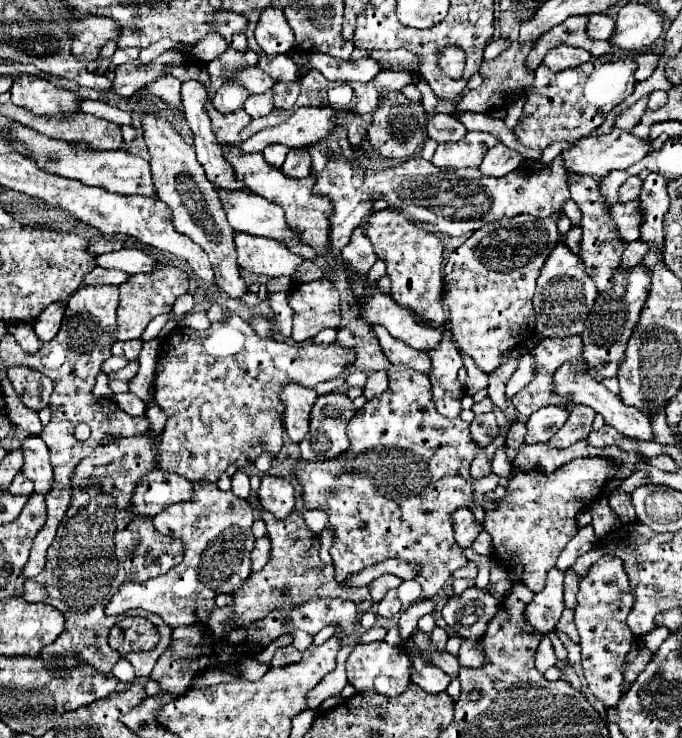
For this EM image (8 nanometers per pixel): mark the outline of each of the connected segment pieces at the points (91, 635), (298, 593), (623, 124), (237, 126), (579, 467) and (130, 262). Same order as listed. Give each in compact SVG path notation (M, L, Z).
M148 434L116 438L114 442L96 448L76 466L72 478L72 502L46 552L46 566L36 578L26 580L22 596L26 602L44 602L64 614L64 632L42 650L44 662L54 662L56 656L78 658L80 662L92 664L94 670L108 674L120 658L128 658L136 668L136 676L148 678L158 656L168 648L172 628L166 626L162 618L142 610L142 618L150 620L160 634L156 650L120 656L108 646L108 634L122 618L108 618L104 614L106 604L122 584L156 578L182 562L184 546L178 538L158 532L152 518L134 518L130 512L130 498L138 480L154 468L152 450L154 442Z
M250 492L248 500L260 510L266 526L268 526L268 534L272 538L272 550L270 550L270 562L260 570L260 572L252 572L246 582L234 590L232 598L234 602L230 606L224 608L214 608L210 612L210 618L206 620L206 626L212 630L216 624L230 620L232 614L238 616L240 624L252 624L258 618L266 618L272 610L290 610L292 606L298 606L300 602L318 596L318 598L342 598L342 600L352 600L356 602L360 612L366 612L372 608L372 596L368 588L344 588L334 580L334 566L332 564L324 564L318 556L320 550L320 540L318 534L314 534L300 512L292 510L282 522L278 522L278 518L274 518L272 514L266 514L266 510L262 510L262 504L258 504L258 494Z
M648 96L640 98L632 108L628 108L626 112L622 112L622 114L618 116L618 120L616 120L616 128L632 130L632 128L640 122L640 118L642 118L642 114L644 114L644 110L646 110L646 104L648 104Z
M206 102L206 112L212 120L212 130L216 134L216 140L226 146L226 144L240 144L240 132L242 128L252 120L244 110L232 112L232 114L218 114L218 110L214 110L212 102Z
M578 458L560 466L554 474L512 468L506 496L496 500L496 510L488 512L484 522L484 530L492 538L494 558L506 568L510 568L510 564L522 566L522 582L532 592L540 592L546 584L548 570L558 560L558 554L578 532L578 512L588 508L602 494L604 484L612 480L614 474L616 468L604 458Z
M122 248L120 252L110 252L110 254L102 254L98 256L98 266L100 268L118 268L118 270L126 270L128 274L138 274L138 272L150 272L154 270L158 262L154 258L150 258L146 252L142 250L126 250Z

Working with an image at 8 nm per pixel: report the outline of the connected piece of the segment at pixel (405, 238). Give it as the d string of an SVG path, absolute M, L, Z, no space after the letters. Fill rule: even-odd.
M396 210L372 212L366 220L364 234L374 246L378 260L386 262L386 274L392 282L392 298L400 306L406 306L432 326L446 324L446 314L442 310L442 240L424 226L416 226L412 220Z

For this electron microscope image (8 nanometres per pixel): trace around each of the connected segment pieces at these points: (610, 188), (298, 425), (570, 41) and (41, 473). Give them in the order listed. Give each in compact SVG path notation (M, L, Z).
M614 170L608 176L600 178L600 184L602 184L600 190L610 204L618 202L618 188L622 186L622 182L626 182L628 176L632 176L632 170Z
M286 384L282 390L282 402L286 406L284 426L294 444L302 442L302 438L308 432L310 410L312 410L316 398L318 398L318 394L314 390L298 386L298 384Z
M574 16L574 18L566 18L566 22L554 26L552 30L548 30L546 34L542 34L542 38L538 38L530 50L530 58L526 58L526 62L530 62L530 70L536 70L544 58L544 54L560 44L568 44L568 46L578 46L588 50L592 56L602 56L610 50L610 42L602 42L602 40L592 40L586 34L586 22L588 16Z
M28 436L22 444L22 450L26 462L22 474L34 482L36 492L48 494L52 482L52 466L50 466L46 444L38 436Z

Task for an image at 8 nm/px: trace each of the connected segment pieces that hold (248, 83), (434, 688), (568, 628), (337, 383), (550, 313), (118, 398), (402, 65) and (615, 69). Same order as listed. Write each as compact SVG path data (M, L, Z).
M252 66L252 68L242 68L236 76L228 78L228 80L238 80L238 82L242 82L252 94L256 94L256 92L266 92L266 90L270 90L270 88L274 86L274 80L272 80L266 72L258 70L256 66Z
M410 650L410 658L412 658L412 682L414 684L418 684L422 690L426 690L430 694L446 692L446 688L452 680L448 674L444 674L436 666L426 666L422 662L422 658L412 650Z
M565 608L564 612L562 612L562 618L560 618L558 624L556 624L556 628L562 630L562 632L566 632L572 642L579 642L579 634L576 626L574 626L574 610Z
M337 377L333 380L327 381L325 382L325 386L322 386L322 384L320 384L320 386L318 386L318 388L316 388L316 392L318 392L318 394L326 394L326 393L339 393L341 387L346 383L344 378L341 377Z
M560 236L558 246L546 258L546 264L538 278L538 288L534 294L534 310L536 310L536 330L542 338L566 338L572 334L580 334L586 322L588 312L594 306L598 290L592 278L586 274L582 260L564 246L564 238Z
M114 394L114 402L118 404L118 408L122 408L124 412L128 412L130 416L140 416L146 410L146 404L142 404L132 394Z
M354 50L352 60L362 56L372 56L382 64L382 70L404 70L408 74L418 74L418 58L408 50Z
M596 60L562 72L552 72L542 64L534 74L534 86L530 86L530 94L526 94L524 112L514 132L524 146L538 150L544 150L552 142L578 140L596 130L606 120L608 112L634 92L634 72L634 60L616 60L604 64L598 64Z

